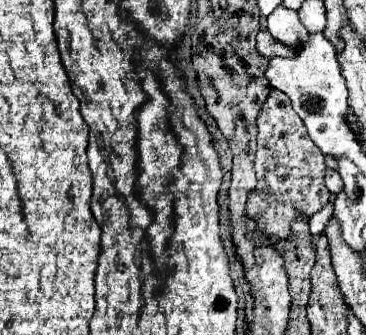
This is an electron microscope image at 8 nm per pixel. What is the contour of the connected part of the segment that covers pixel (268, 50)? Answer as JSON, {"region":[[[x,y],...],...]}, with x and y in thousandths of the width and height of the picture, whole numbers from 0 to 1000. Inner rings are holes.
{"region":[[[710,51],[710,99],[705,99],[705,152],[727,170],[803,170],[814,164],[814,146],[798,146],[765,122],[749,122],[749,110],[738,110],[738,93],[727,87],[727,51]]]}

